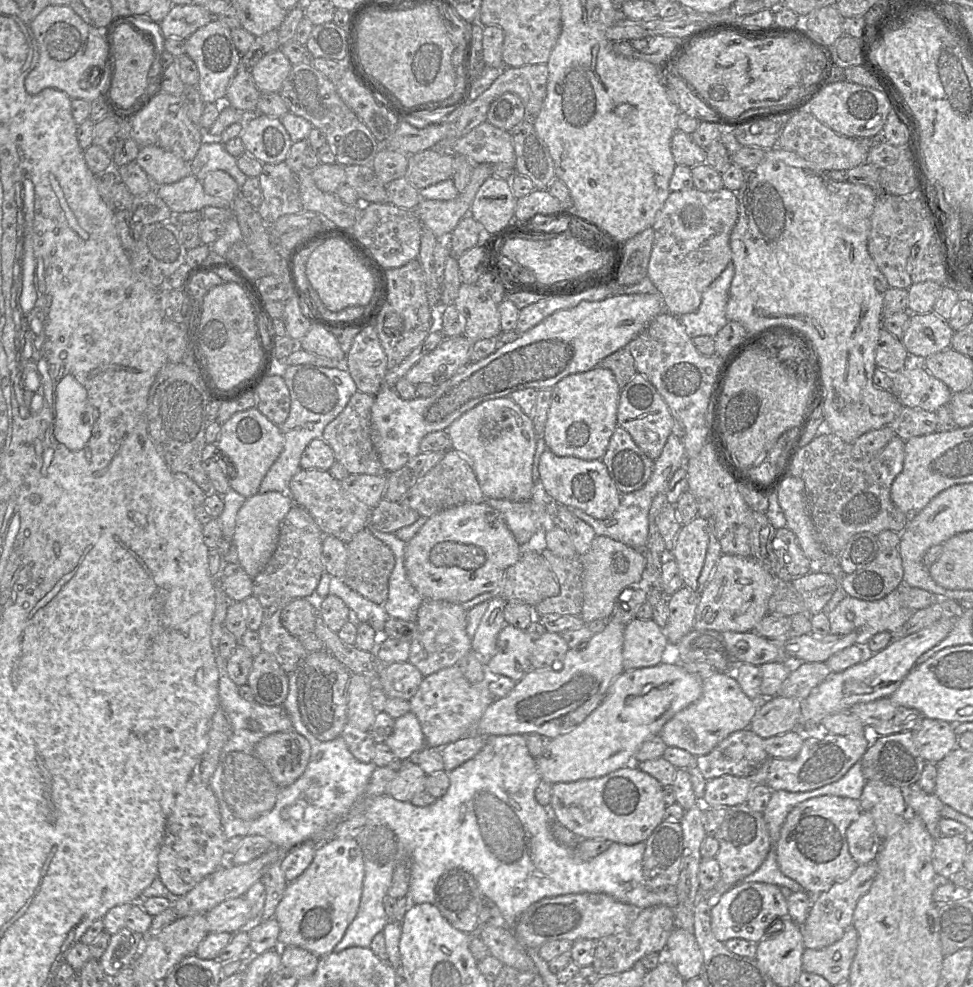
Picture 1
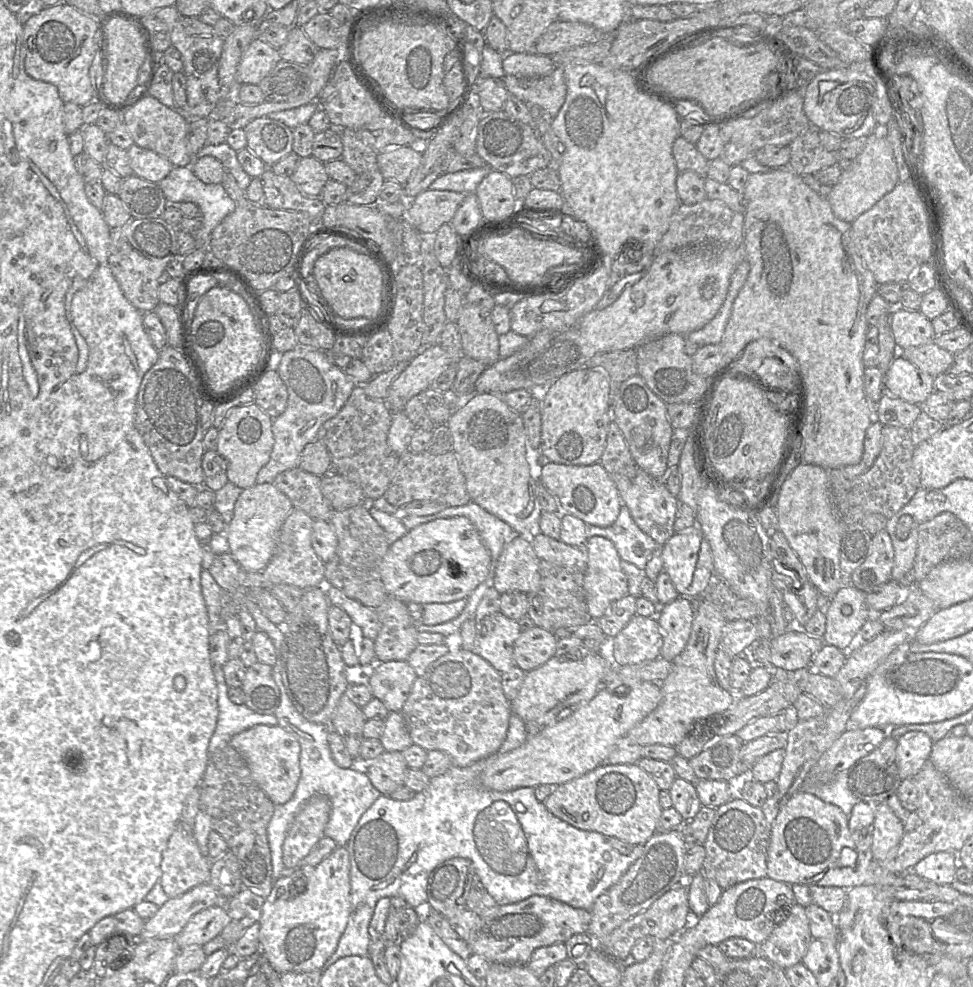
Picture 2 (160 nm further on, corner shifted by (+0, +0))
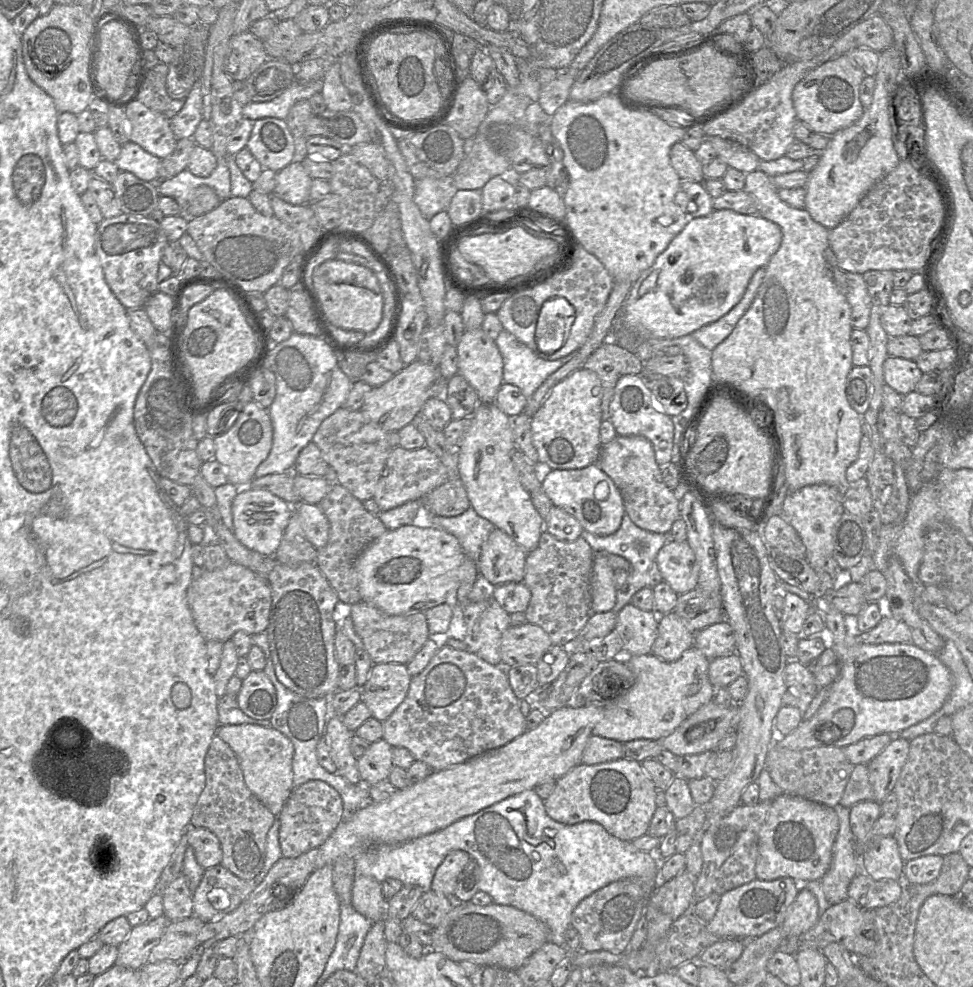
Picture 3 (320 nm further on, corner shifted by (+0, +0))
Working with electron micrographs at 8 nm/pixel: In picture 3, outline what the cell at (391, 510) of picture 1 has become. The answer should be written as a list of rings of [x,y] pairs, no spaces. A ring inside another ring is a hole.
[[[451,477],[421,501],[423,512],[431,516],[458,516],[471,506],[466,488],[459,477]]]

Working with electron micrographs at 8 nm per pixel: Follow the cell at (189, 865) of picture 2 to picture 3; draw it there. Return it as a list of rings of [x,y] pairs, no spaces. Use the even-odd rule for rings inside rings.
[[[181,873],[163,893],[164,915],[171,922],[194,915],[193,893],[186,876]]]

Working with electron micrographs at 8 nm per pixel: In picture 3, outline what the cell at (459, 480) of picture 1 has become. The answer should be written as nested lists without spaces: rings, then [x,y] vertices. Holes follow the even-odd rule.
[[[398,446],[392,449],[387,458],[373,499],[376,501],[381,511],[386,511],[401,506],[409,501],[421,500],[450,478],[445,465],[427,446],[414,450],[406,450]]]

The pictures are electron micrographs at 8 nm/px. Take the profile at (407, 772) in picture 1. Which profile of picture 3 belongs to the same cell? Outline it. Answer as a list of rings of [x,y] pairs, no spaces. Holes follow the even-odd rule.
[[[380,739],[370,743],[365,753],[357,759],[358,771],[365,786],[388,780],[394,766],[392,749],[387,741]]]

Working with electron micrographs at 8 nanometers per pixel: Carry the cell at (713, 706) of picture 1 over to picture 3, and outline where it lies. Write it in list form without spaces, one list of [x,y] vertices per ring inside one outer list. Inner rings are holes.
[[[692,646],[674,662],[666,662],[653,654],[621,656],[635,676],[634,684],[616,694],[605,706],[602,719],[593,727],[592,735],[621,743],[637,739],[659,741],[670,735],[687,717],[713,700],[715,688],[708,677],[710,659]]]

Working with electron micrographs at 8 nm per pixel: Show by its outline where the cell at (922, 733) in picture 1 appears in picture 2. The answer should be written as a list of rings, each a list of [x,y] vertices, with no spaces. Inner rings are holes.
[[[909,731],[897,738],[896,764],[902,780],[919,772],[930,757],[933,744],[922,731]]]

